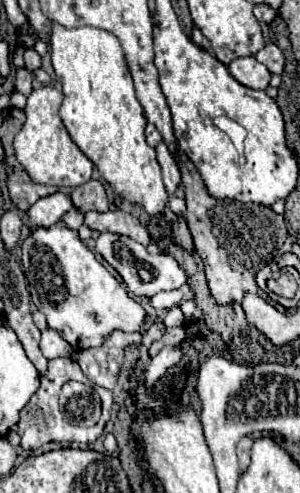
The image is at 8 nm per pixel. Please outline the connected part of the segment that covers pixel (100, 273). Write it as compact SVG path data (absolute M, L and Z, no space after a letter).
M63 222L49 228L35 228L21 244L21 250L33 304L47 316L49 328L59 330L73 350L101 346L115 330L147 332L149 316L143 306L125 292L95 254L79 240L77 232L69 230Z

